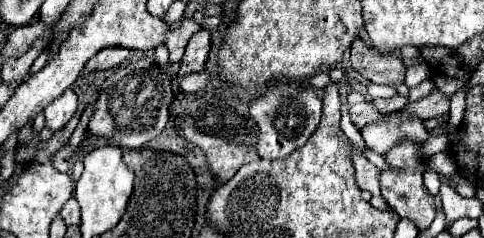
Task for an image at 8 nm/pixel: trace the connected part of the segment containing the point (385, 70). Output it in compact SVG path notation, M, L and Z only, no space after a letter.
M357 37L351 45L351 65L371 83L397 87L405 79L405 65L399 57L367 47L361 37Z

